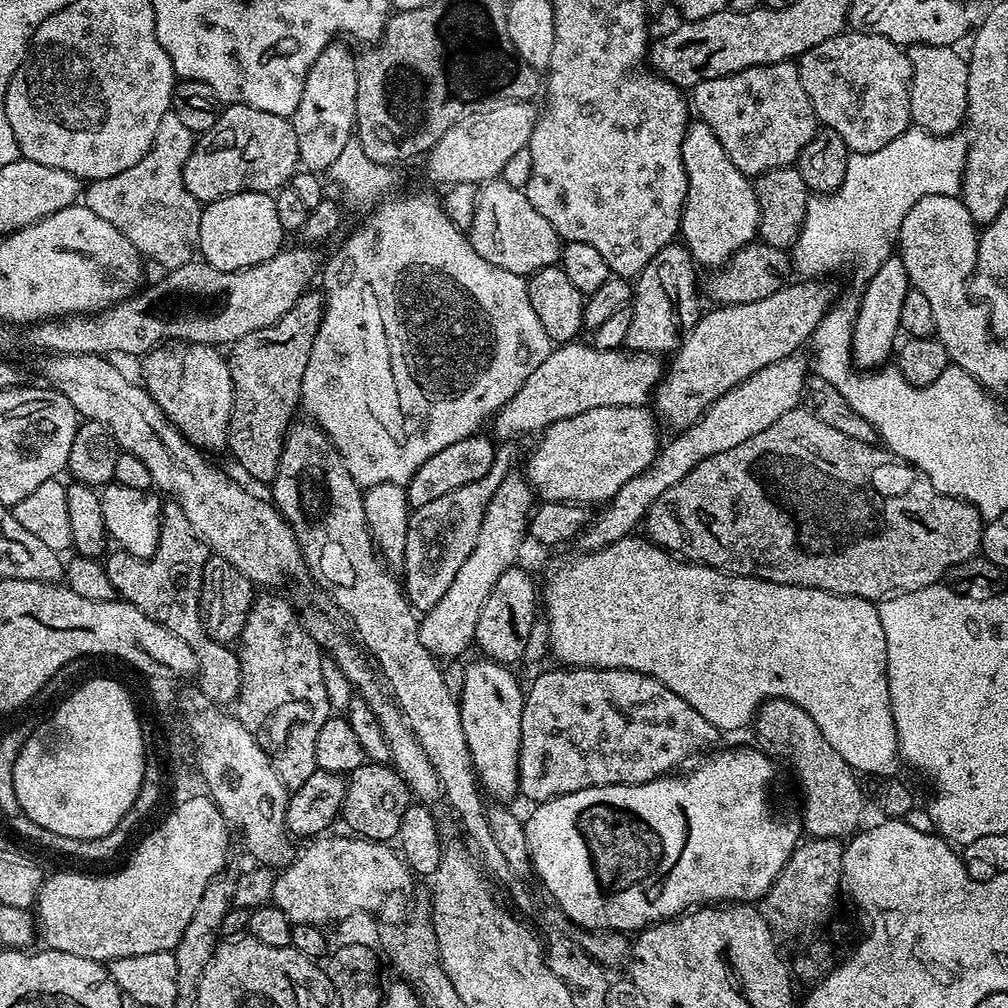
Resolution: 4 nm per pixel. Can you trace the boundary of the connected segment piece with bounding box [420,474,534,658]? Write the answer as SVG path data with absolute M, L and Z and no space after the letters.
M517 474L508 475L508 477L505 478L505 481L502 482L502 486L498 487L498 492L494 494L494 498L490 499L490 504L486 508L485 518L482 520L481 530L480 533L478 533L478 542L477 545L474 546L473 553L470 554L466 562L464 562L462 567L460 567L458 574L454 577L454 582L450 584L450 588L446 591L446 594L443 594L437 605L434 605L432 609L425 611L420 620L420 637L422 638L422 646L426 646L426 650L432 653L433 656L437 658L443 658L443 656L448 656L444 658L460 658L460 655L462 655L468 647L470 649L473 647L476 638L476 627L478 626L478 614L482 610L482 606L486 606L486 598L490 598L490 594L494 590L494 582L498 582L498 578L502 578L504 571L506 571L507 568L513 567L513 565L519 561L516 559L520 556L520 547L524 544L524 536L526 540L526 533L529 531L530 521L534 515L534 503L532 504L532 500L534 501L534 489L532 485L528 483L527 479L525 479L523 475L517 476Z

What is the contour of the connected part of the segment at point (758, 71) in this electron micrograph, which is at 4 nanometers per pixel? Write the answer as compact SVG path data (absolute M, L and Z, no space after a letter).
M795 63L763 64L747 68L741 72L735 72L722 78L710 78L703 80L690 92L690 104L699 119L722 142L722 150L730 154L730 162L738 166L744 175L749 178L760 176L763 172L769 172L771 168L786 168L795 165L799 161L806 142L815 138L818 131L816 111L806 94L802 90L800 81L800 69Z

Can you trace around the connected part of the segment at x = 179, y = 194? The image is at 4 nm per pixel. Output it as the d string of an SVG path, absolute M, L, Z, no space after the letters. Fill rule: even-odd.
M169 110L162 114L152 149L142 162L130 166L130 170L122 170L122 174L114 174L114 178L93 180L82 192L85 208L94 210L98 218L126 234L141 257L161 264L164 270L189 264L198 252L202 205L184 185L186 158L190 158L196 141L197 137L178 119L178 114Z

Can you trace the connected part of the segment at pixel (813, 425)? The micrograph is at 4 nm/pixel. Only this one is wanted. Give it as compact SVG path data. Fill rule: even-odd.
M804 406L782 414L782 418L778 418L778 422L774 422L774 426L766 426L766 430L762 430L762 434L754 434L754 438L746 438L746 442L742 442L742 446L734 446L734 450L726 450L722 454L714 454L710 458L698 462L698 466L694 466L690 470L690 474L686 474L686 478L682 478L682 482L670 486L670 490L663 492L652 503L652 508L646 517L646 528L648 524L649 532L647 532L647 535L650 537L652 543L660 545L661 548L691 563L705 564L711 568L716 568L719 572L730 572L734 576L753 576L759 580L769 580L775 584L797 584L803 588L817 588L818 590L833 592L839 596L857 596L863 600L871 600L873 602L879 602L889 594L918 591L922 590L923 587L930 587L932 584L941 583L945 579L946 573L954 566L958 566L958 562L966 562L980 552L980 543L982 542L985 523L984 517L981 516L978 509L970 502L942 494L936 489L934 482L930 482L930 478L926 478L926 474L922 474L922 470L918 470L913 464L909 464L901 456L896 456L883 446L873 446L866 442L858 442L858 438L849 438L847 434L842 434L842 430L834 430L834 426L826 426L826 422L822 422L822 418L818 418L815 412Z

